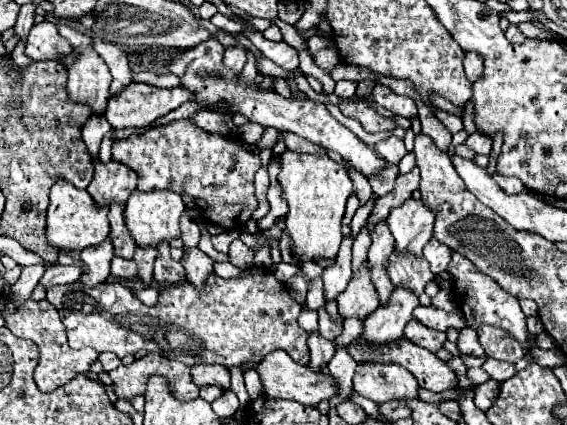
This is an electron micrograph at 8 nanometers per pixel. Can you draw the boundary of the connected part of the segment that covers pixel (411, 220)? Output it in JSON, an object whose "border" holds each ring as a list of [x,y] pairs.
{"border":[[[408,198],[398,208],[392,208],[386,222],[392,236],[396,238],[396,250],[422,256],[422,248],[432,238],[434,218],[434,210],[426,208],[420,200],[414,198]]]}

